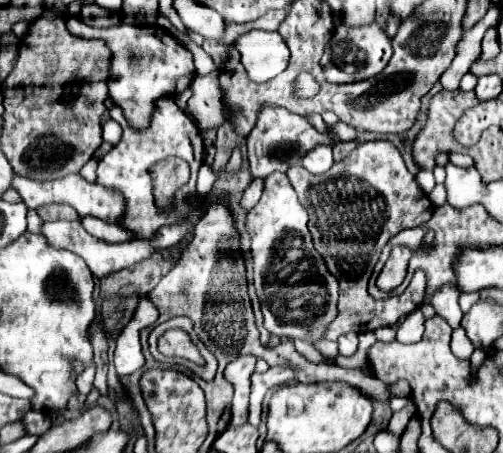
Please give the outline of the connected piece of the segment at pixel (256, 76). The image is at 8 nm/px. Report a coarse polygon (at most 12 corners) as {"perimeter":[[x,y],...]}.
{"perimeter":[[250,30],[236,38],[240,62],[254,82],[288,66],[278,32]]}

